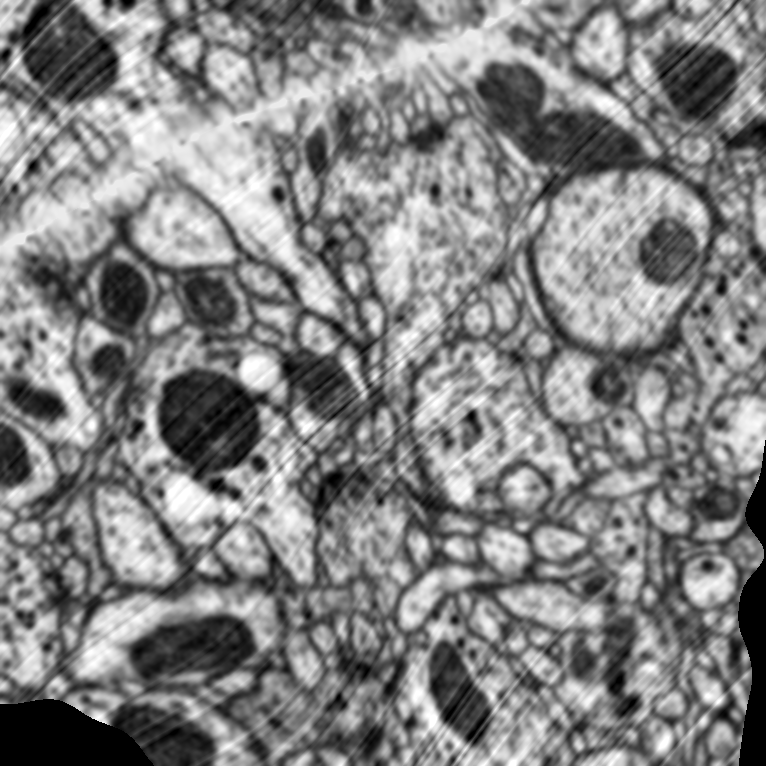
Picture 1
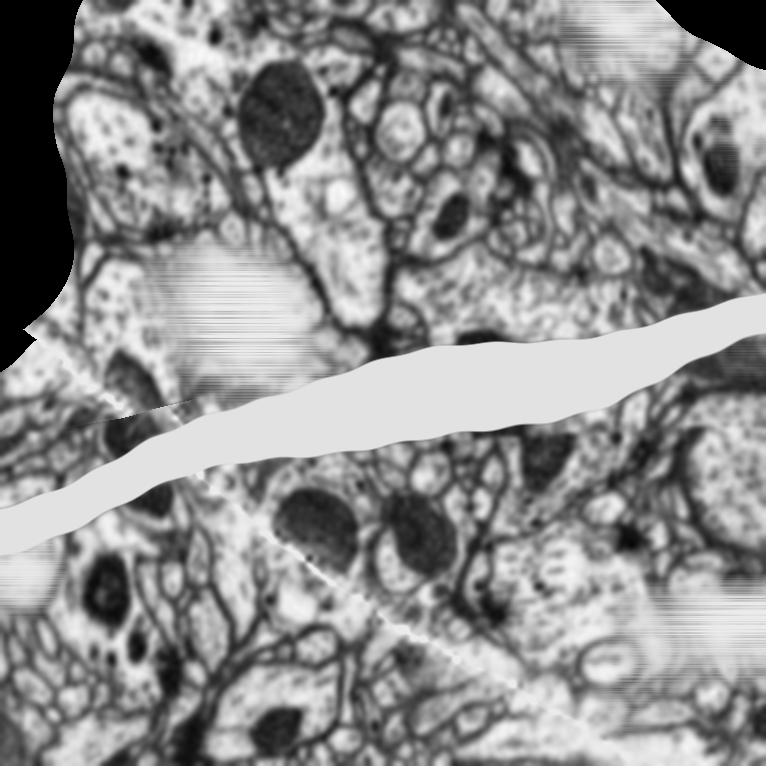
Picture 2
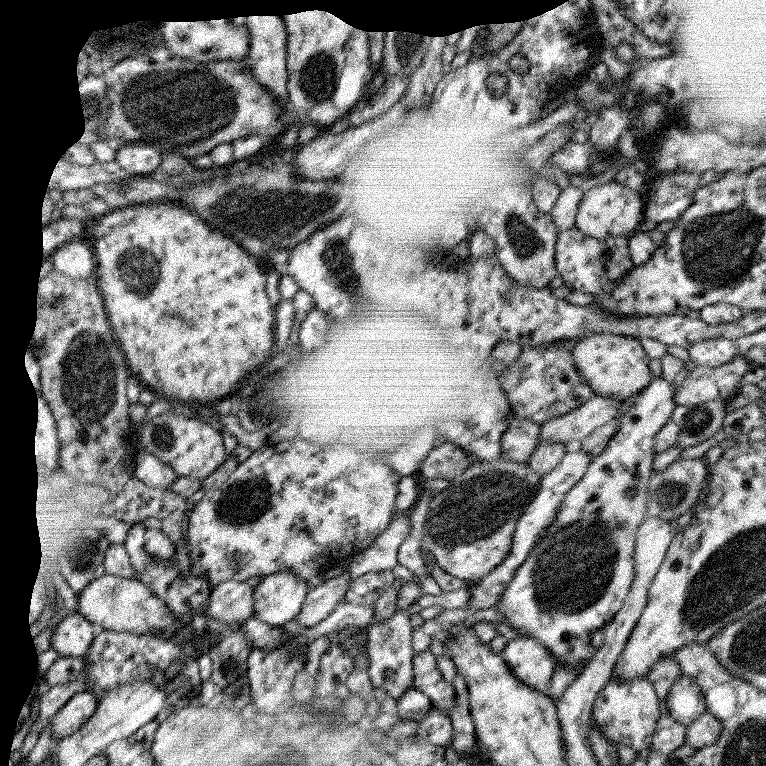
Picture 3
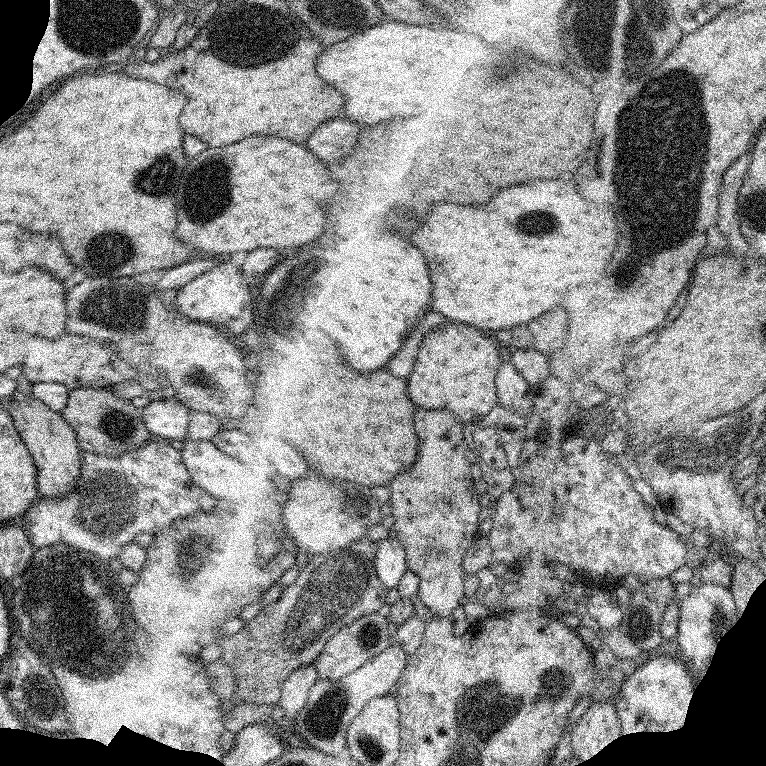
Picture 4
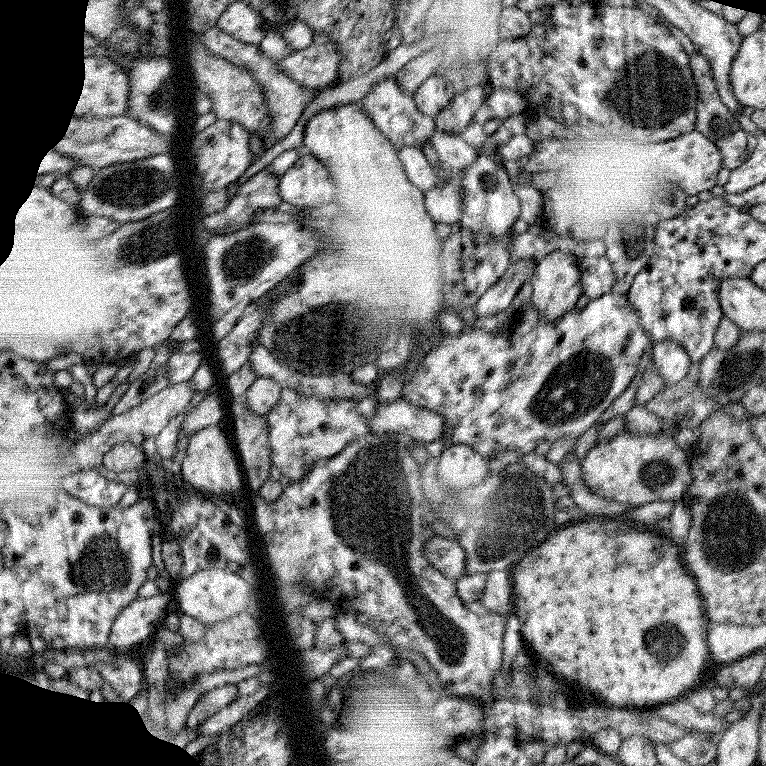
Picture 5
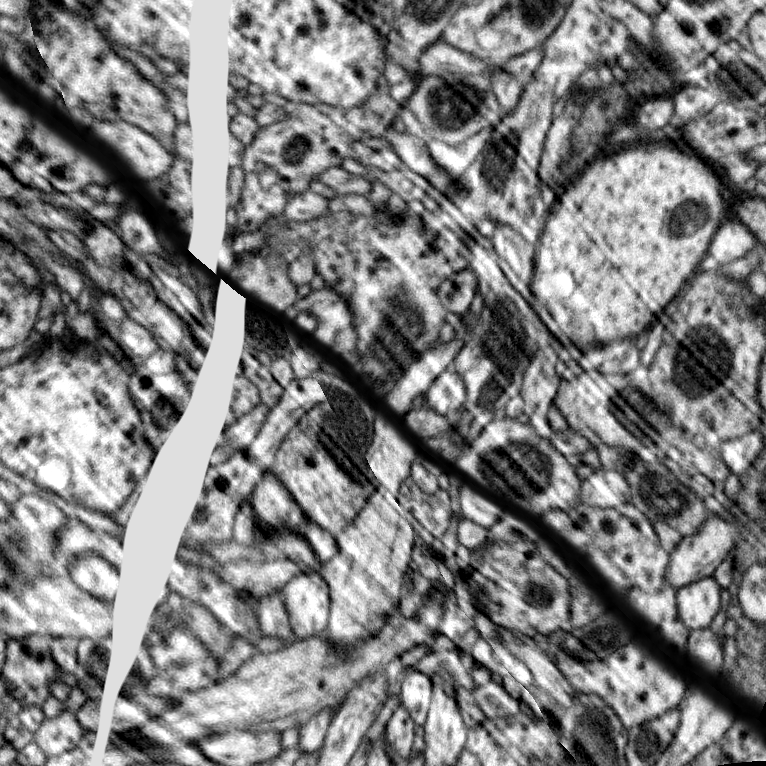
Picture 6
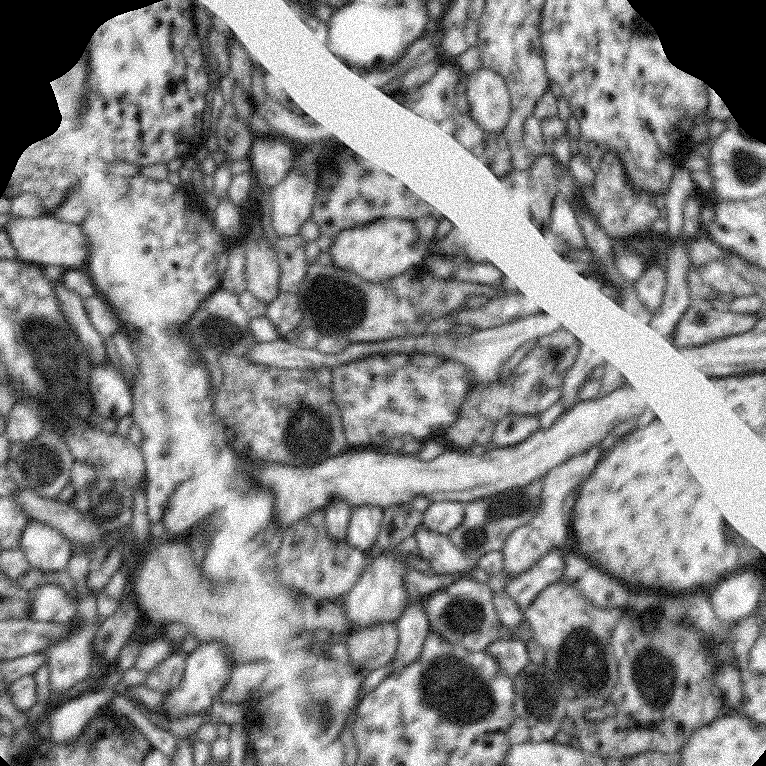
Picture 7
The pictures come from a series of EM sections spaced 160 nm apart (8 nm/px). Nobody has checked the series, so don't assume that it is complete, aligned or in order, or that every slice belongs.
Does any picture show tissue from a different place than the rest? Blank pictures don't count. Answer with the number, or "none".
4

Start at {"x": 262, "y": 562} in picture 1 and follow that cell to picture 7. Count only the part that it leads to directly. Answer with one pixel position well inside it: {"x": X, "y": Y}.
{"x": 191, "y": 503}

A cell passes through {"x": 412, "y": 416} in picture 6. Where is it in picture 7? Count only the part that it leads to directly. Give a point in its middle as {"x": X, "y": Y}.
{"x": 436, "y": 549}

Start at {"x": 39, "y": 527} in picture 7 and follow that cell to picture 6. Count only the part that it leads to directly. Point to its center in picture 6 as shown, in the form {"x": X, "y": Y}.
{"x": 239, "y": 750}

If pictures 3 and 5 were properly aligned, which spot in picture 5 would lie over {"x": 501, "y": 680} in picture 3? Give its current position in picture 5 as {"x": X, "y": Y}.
{"x": 357, "y": 156}

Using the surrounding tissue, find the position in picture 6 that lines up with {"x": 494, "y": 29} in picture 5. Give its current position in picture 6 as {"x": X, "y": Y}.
{"x": 461, "y": 763}

